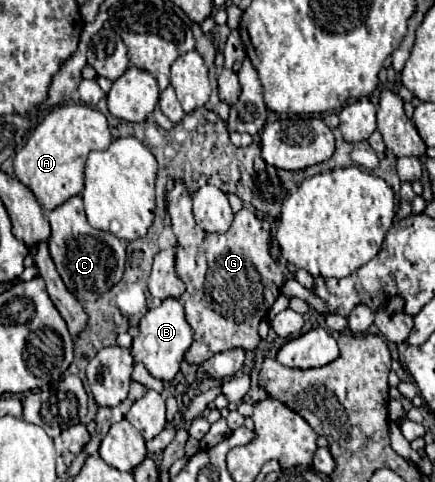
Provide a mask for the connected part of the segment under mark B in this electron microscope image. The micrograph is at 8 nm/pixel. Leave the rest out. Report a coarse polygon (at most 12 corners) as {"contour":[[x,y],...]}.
{"contour":[[167,298],[139,322],[131,354],[173,380],[193,342],[183,304]]}

